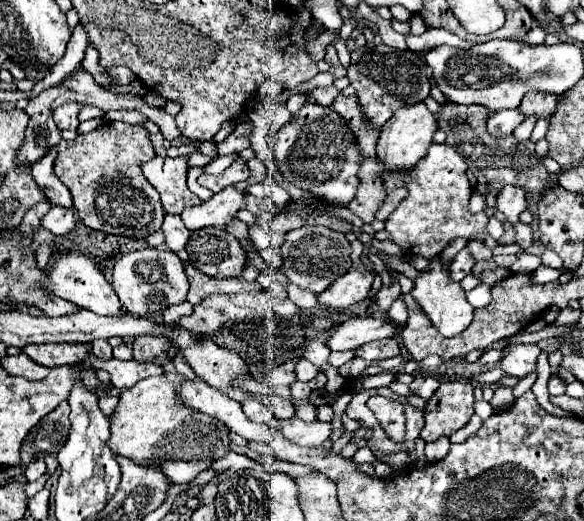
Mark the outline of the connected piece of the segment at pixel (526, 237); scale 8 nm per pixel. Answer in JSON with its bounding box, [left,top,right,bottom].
[515,223,533,251]

